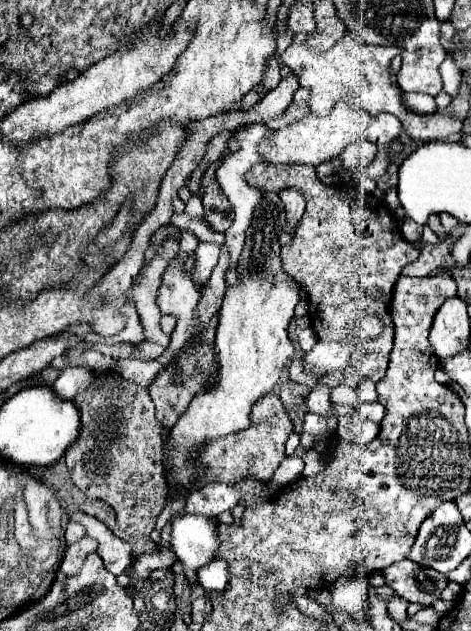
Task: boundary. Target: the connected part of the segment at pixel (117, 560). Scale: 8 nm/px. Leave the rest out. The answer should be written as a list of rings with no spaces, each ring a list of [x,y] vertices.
[[[74,513],[70,515],[72,521],[78,521],[86,527],[88,537],[98,541],[100,547],[100,557],[104,561],[104,567],[112,573],[112,575],[122,575],[126,571],[126,567],[132,563],[132,545],[118,539],[102,521],[98,521],[96,517],[90,517],[86,513]]]

